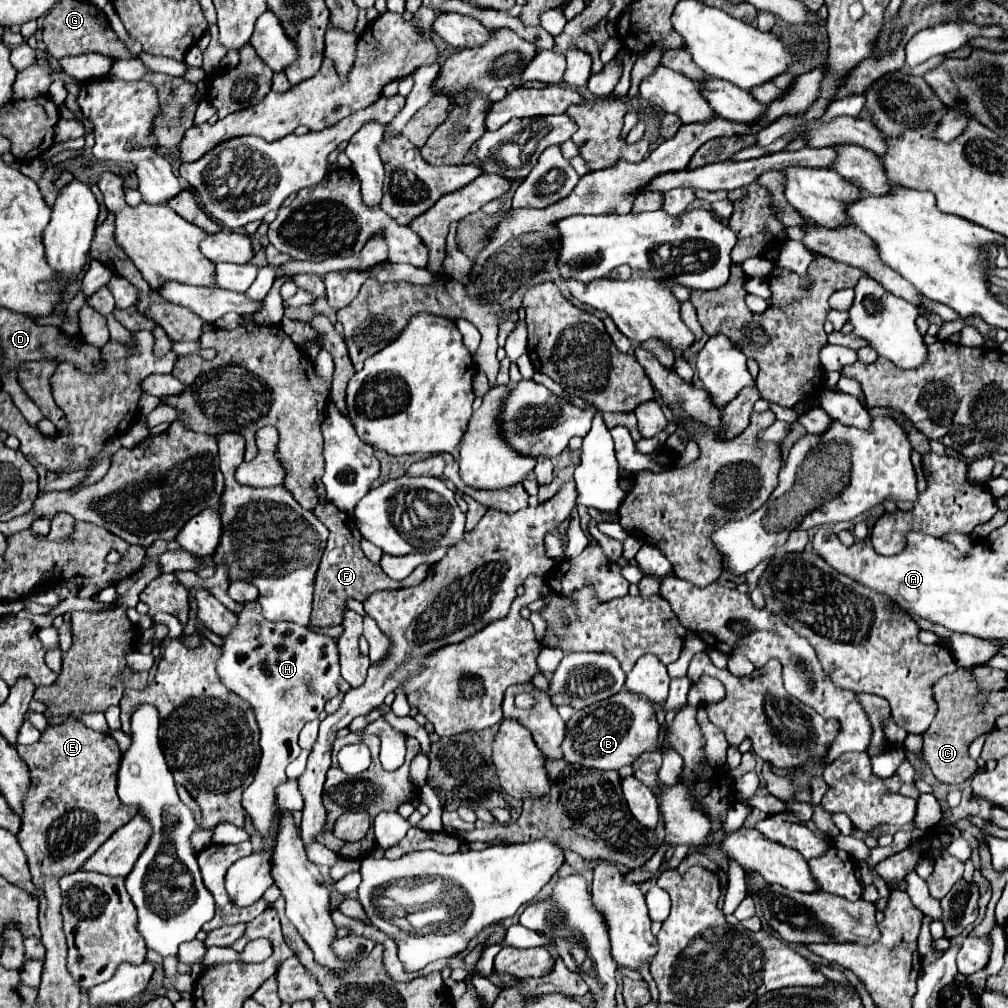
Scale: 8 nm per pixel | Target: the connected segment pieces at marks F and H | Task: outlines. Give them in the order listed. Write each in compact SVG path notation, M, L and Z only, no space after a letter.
M326 502L326 504L318 504L316 506L316 516L330 530L330 536L328 536L328 546L324 550L324 556L322 556L322 562L320 562L320 568L318 568L318 576L316 576L314 610L312 610L312 616L310 616L310 624L314 624L314 626L336 626L336 624L342 622L342 616L348 610L346 598L354 598L358 602L364 602L376 590L392 590L392 588L416 586L418 582L422 582L426 578L430 566L422 564L406 580L402 580L402 582L394 580L392 582L392 578L388 578L382 572L380 566L372 564L362 554L362 548L360 548L362 536L356 530L354 518L350 514L344 514L332 502Z
M258 602L244 604L244 612L238 614L238 626L222 640L224 646L218 660L220 680L254 708L260 726L262 758L254 782L244 790L242 806L250 814L254 828L266 838L276 810L274 790L286 780L286 766L302 752L298 734L338 694L338 648L332 638L312 634L308 628L294 626L294 622L270 622L262 618Z

